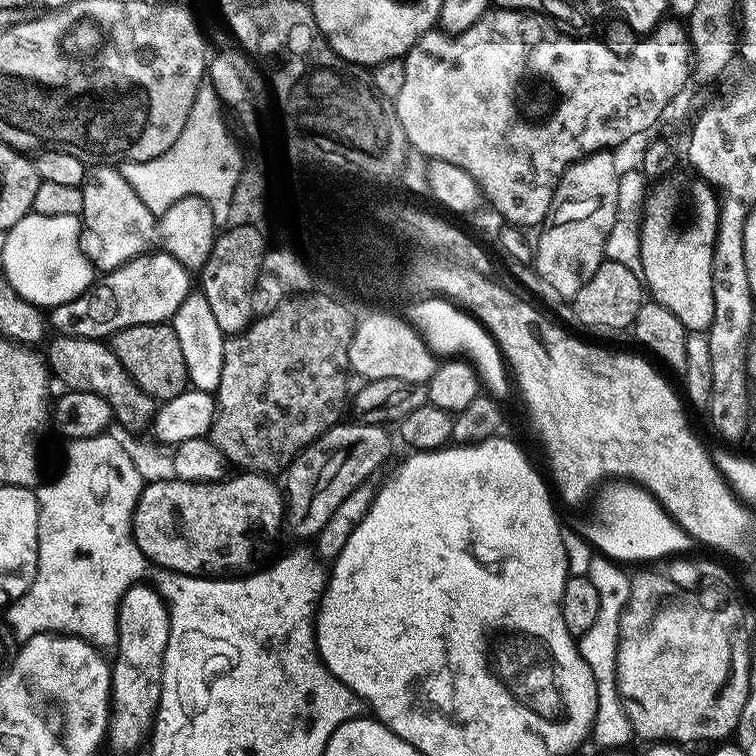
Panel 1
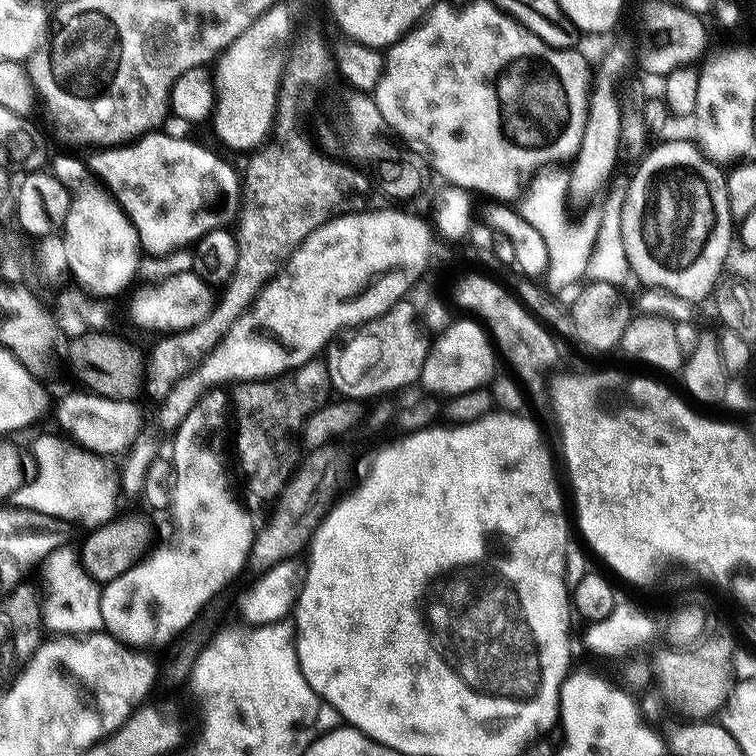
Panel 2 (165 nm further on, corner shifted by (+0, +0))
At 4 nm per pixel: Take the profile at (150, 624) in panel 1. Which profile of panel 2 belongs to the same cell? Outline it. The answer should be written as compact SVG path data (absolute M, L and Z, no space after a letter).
M207 391L200 399L204 404L198 401L172 436L170 459L174 479L170 485L170 505L172 504L172 520L176 523L176 536L180 541L177 544L166 544L162 548L155 547L151 554L145 555L133 568L126 570L126 574L103 585L100 594L104 628L109 636L121 640L129 648L164 648L172 639L171 644L186 633L196 616L220 596L219 592L241 569L245 569L257 533L257 529L252 526L251 514L232 493L228 468L224 465L224 440L220 435L224 432L224 423L227 420L229 423L230 420L229 393L224 391L222 395L214 396L211 391Z

